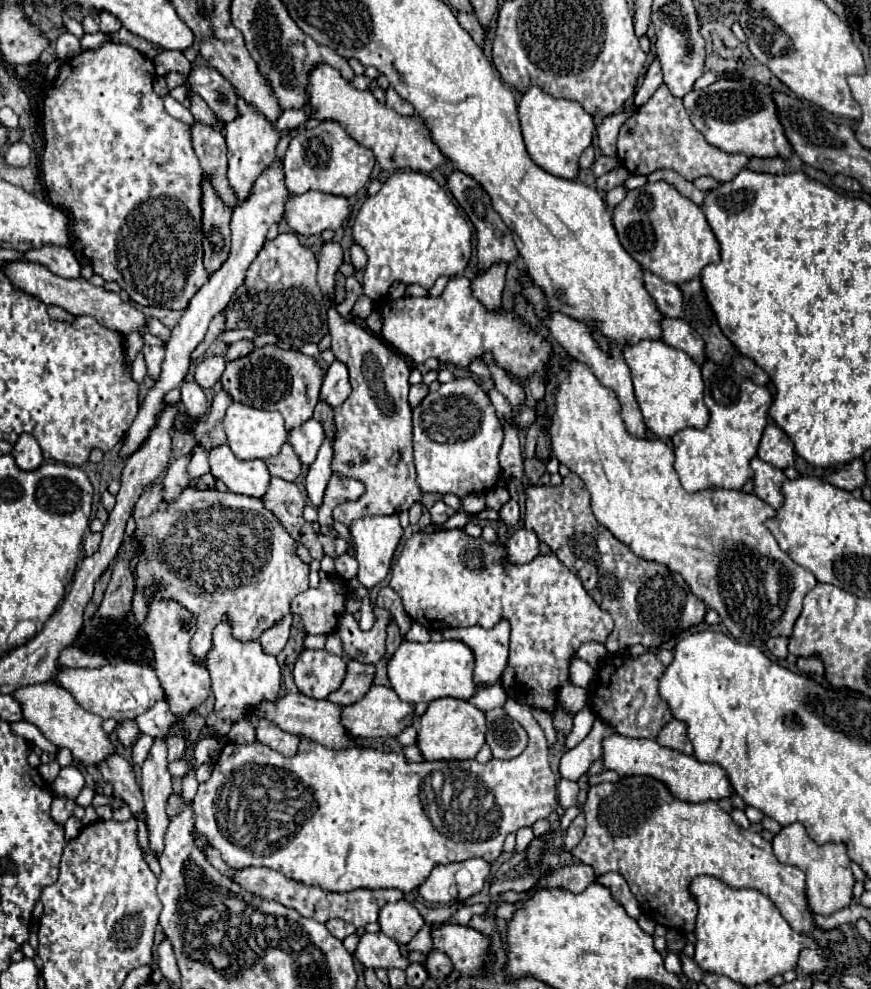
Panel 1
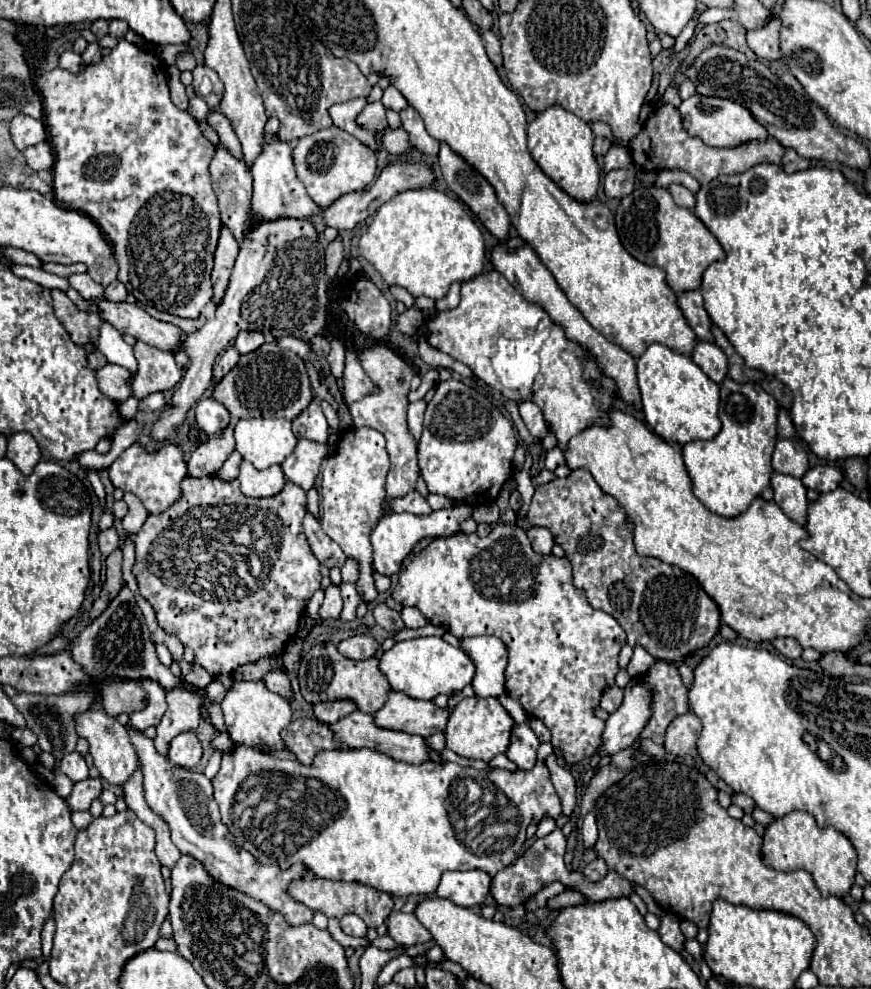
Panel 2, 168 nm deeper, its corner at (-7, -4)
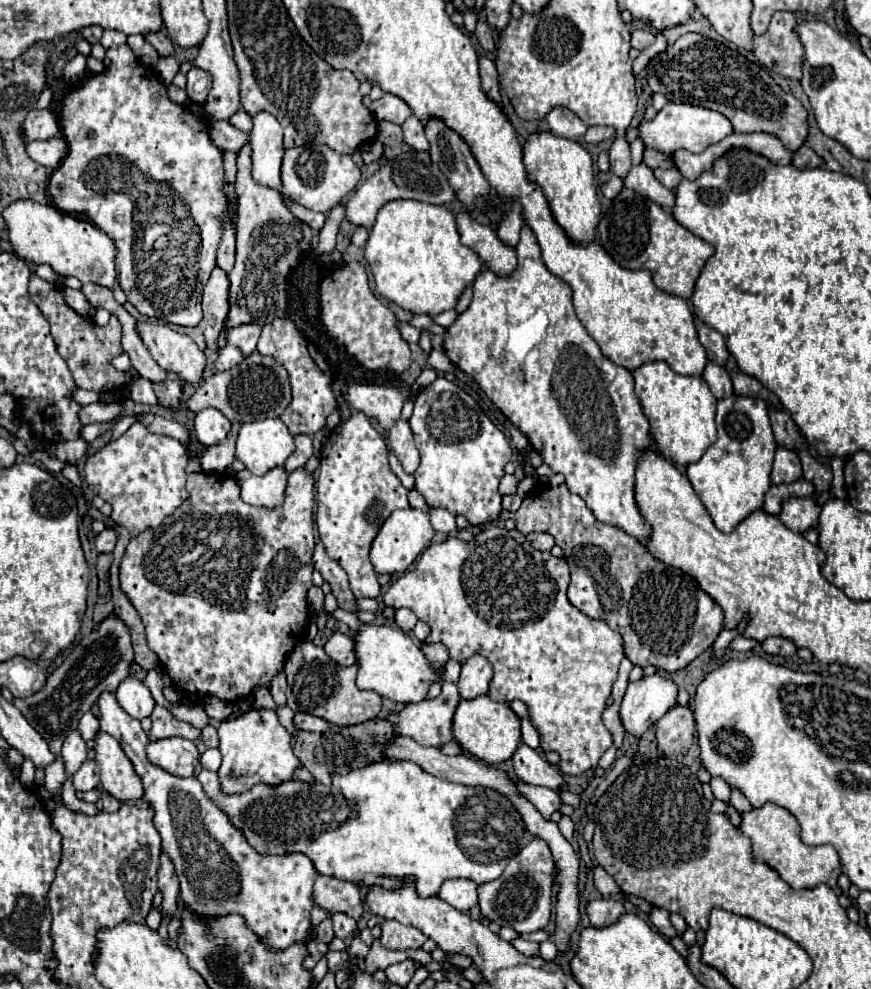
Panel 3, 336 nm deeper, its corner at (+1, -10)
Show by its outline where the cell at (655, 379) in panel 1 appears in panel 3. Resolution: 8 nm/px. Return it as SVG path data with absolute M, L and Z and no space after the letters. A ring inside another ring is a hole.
M656 360L636 368L634 380L636 396L650 422L650 434L656 440L658 454L678 466L698 462L706 448L716 442L716 398L704 378L676 374L666 362Z

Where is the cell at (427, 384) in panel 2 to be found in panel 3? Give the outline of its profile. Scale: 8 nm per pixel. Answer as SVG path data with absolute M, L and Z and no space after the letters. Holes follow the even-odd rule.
M354 384L348 388L346 398L352 408L364 412L370 418L376 418L384 430L392 428L392 424L400 418L400 410L404 406L402 394L392 386Z

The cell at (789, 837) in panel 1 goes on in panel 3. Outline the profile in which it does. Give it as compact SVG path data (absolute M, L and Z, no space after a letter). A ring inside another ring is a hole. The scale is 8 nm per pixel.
M772 802L764 804L760 808L752 808L750 812L744 812L738 830L752 840L754 858L758 862L770 864L782 876L782 880L786 880L792 888L814 888L820 882L834 888L838 876L842 874L840 858L838 858L836 850L830 844L806 846L800 840L798 820L786 808L780 808Z

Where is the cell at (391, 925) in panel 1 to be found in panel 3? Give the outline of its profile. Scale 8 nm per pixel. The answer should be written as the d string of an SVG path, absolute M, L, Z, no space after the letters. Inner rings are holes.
M384 920L380 942L390 950L410 950L420 948L426 942L426 936L414 926L404 926L396 920Z

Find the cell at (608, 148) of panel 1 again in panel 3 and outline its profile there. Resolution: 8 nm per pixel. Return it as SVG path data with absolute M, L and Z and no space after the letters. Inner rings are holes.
M556 106L556 110L550 110L544 116L544 120L548 128L562 138L580 140L586 134L584 122L580 122L580 118L576 118L576 114L572 114L572 110L568 110L566 106Z

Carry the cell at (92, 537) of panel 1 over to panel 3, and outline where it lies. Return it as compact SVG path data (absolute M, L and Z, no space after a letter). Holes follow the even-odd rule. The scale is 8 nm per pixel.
M106 528L96 536L96 550L100 554L102 552L112 552L114 546L116 546L116 540L118 540L118 534L112 528Z

